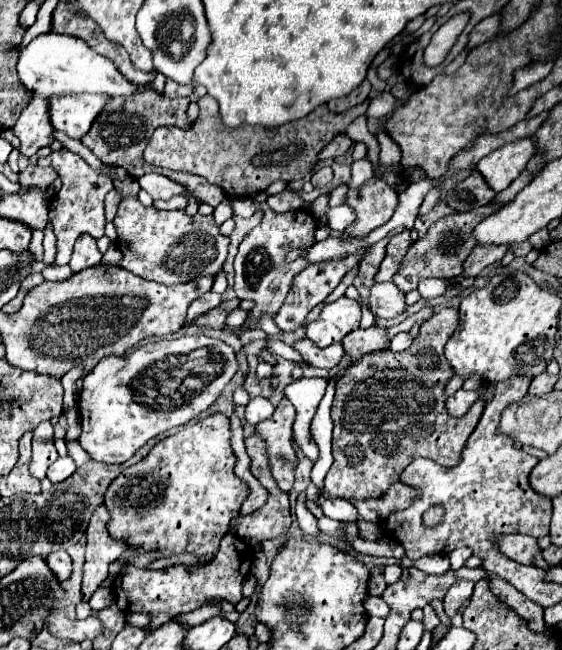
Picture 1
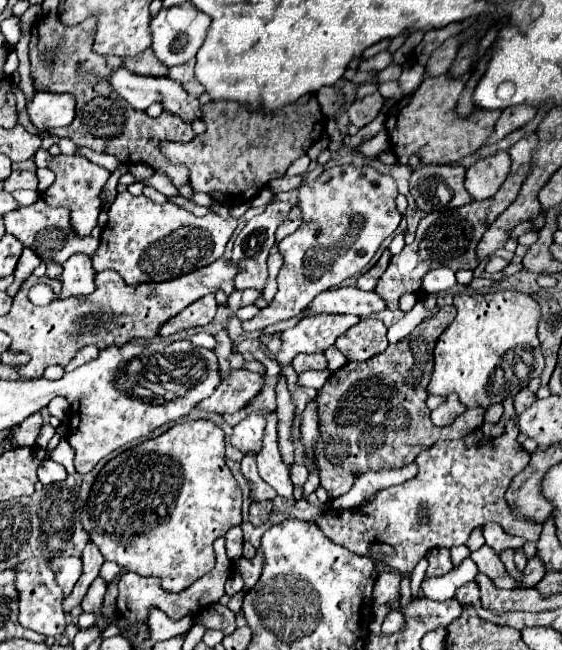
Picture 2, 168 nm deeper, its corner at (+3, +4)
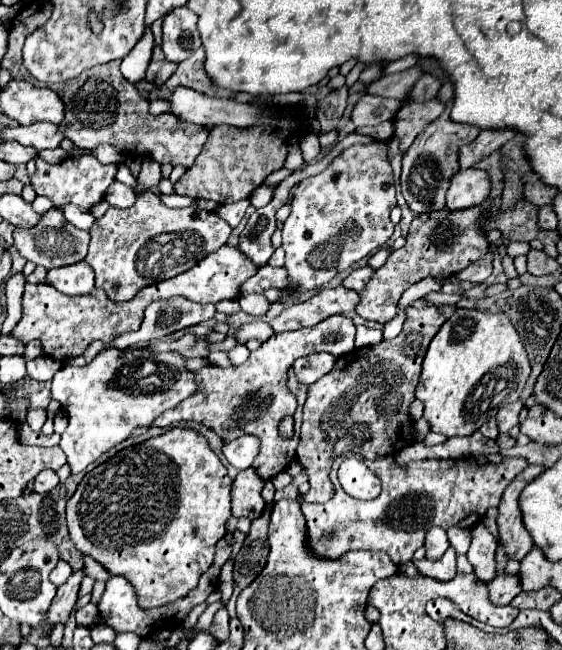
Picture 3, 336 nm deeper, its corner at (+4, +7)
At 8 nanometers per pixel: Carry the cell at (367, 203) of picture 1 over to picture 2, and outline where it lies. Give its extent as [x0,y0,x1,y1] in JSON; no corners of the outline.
[243,166,401,332]

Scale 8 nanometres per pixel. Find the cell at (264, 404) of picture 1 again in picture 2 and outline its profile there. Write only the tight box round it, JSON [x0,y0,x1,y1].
[231,410,269,452]

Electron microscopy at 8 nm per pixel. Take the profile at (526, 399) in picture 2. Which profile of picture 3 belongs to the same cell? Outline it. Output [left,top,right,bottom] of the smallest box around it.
[496,401,522,433]

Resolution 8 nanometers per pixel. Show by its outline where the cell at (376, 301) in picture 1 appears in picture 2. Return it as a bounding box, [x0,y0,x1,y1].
[305,288,385,318]

